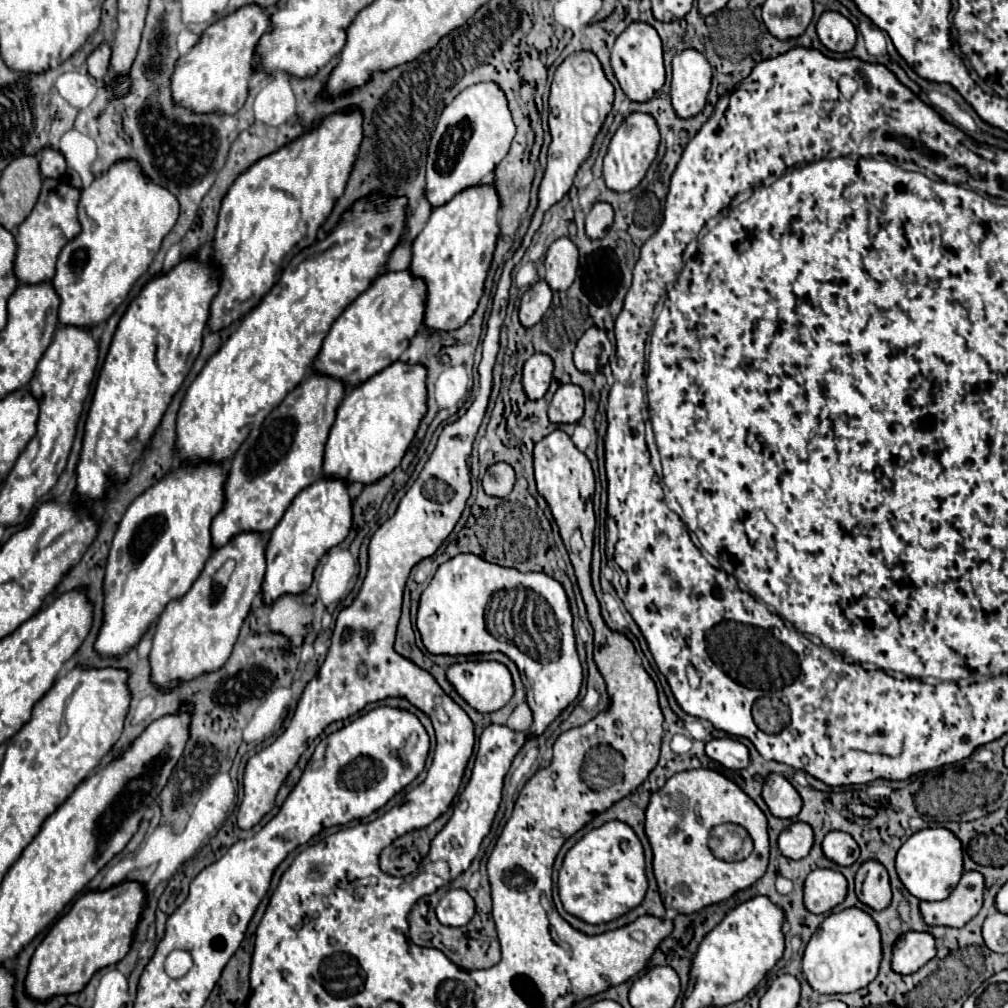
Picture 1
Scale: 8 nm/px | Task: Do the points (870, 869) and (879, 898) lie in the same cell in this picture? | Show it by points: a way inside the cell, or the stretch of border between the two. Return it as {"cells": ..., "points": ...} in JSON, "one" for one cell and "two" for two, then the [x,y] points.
{"cells":"one","points":[[870,885]]}

